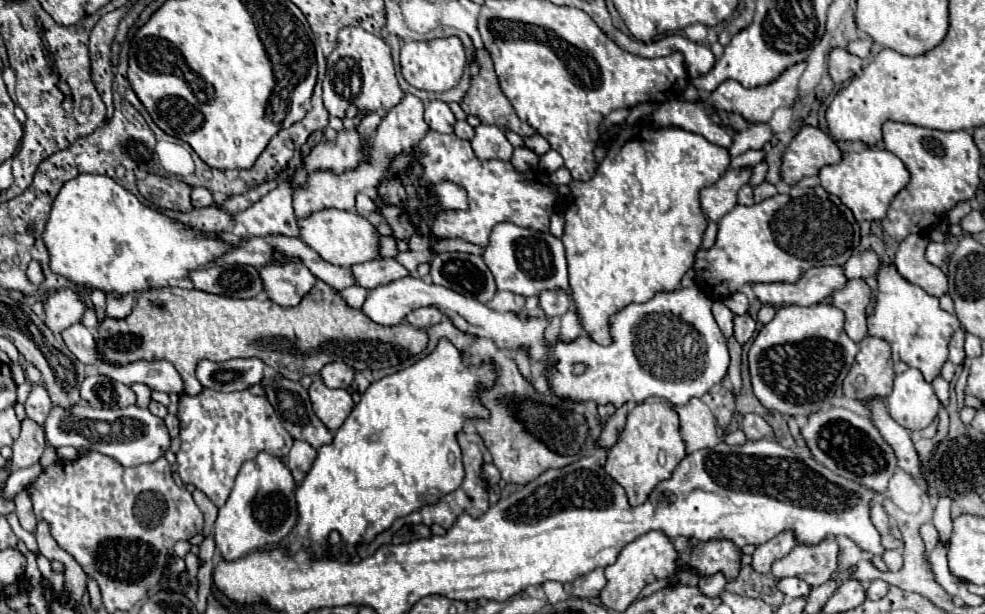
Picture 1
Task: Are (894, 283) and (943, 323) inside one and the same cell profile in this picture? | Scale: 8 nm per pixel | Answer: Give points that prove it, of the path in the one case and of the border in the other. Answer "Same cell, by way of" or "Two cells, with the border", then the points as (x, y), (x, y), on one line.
Same cell, by way of (915, 309)

